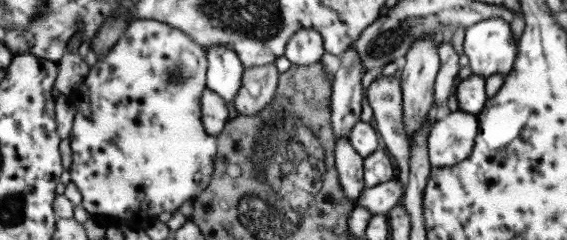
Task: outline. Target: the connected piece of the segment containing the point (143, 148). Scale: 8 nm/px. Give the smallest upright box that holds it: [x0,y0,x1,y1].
[70,18,219,218]

